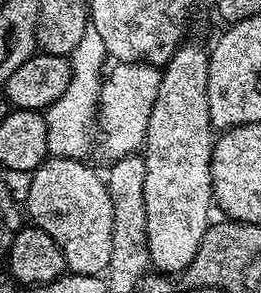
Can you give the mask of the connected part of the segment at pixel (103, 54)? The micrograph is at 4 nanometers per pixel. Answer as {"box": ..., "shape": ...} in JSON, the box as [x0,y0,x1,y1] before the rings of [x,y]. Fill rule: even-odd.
{"box":[44,24,108,161],"shape":[[[86,24],[83,37],[71,53],[69,61],[71,71],[67,92],[57,98],[53,107],[48,108],[44,114],[48,154],[51,157],[85,161],[90,152],[90,138],[96,132],[90,127],[90,108],[98,108],[99,94],[106,73],[104,64],[108,62],[107,47],[104,46],[96,26]]]}

